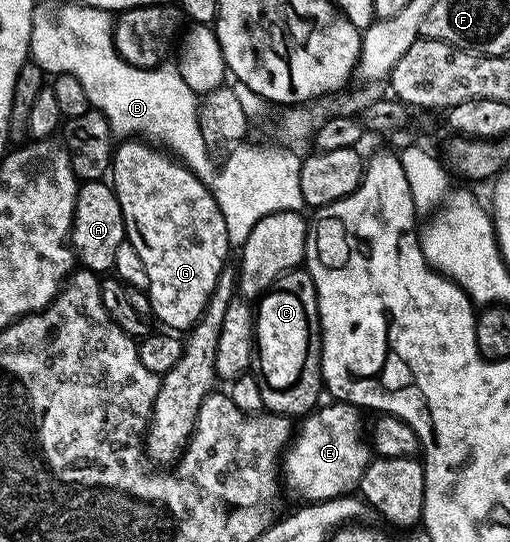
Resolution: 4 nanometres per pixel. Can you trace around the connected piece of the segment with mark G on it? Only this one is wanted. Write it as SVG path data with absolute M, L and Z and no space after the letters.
M123 140L114 147L109 182L115 187L115 195L121 204L125 240L137 248L137 256L141 256L141 264L145 264L151 314L159 317L168 331L190 331L205 312L209 296L228 265L227 225L225 216L221 216L221 208L217 208L217 200L213 200L205 184L201 184L189 167L147 140Z

